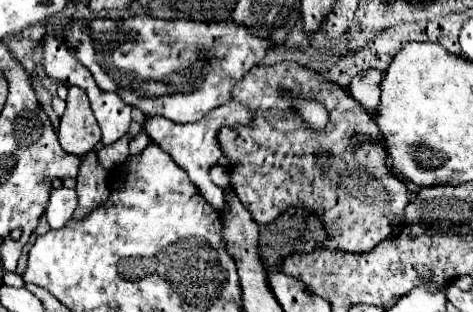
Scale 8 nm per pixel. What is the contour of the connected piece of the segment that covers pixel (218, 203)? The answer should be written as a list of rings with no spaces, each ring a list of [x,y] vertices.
[[[228,100],[228,104],[222,104],[220,108],[214,108],[212,112],[208,112],[208,116],[204,116],[204,120],[196,122],[196,124],[172,124],[170,120],[162,118],[162,116],[154,116],[148,118],[144,122],[144,130],[146,134],[160,144],[160,148],[164,148],[180,168],[184,168],[190,176],[190,180],[194,182],[194,186],[198,188],[198,192],[206,198],[206,202],[210,206],[214,206],[218,212],[224,210],[226,200],[222,194],[222,188],[218,188],[212,180],[210,180],[210,166],[216,164],[216,160],[222,156],[222,148],[218,144],[218,130],[222,126],[236,126],[236,124],[248,124],[248,120],[252,120],[252,112],[248,112],[248,108],[244,108],[242,104]]]

